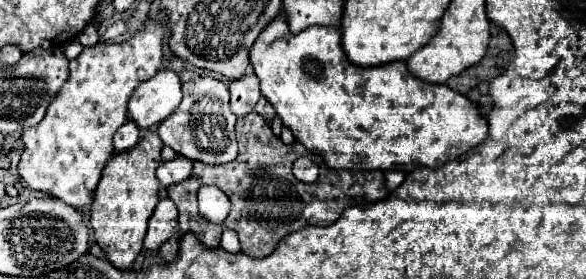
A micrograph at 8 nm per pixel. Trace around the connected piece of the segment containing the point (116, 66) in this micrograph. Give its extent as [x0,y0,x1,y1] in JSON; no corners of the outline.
[17,21,165,209]

